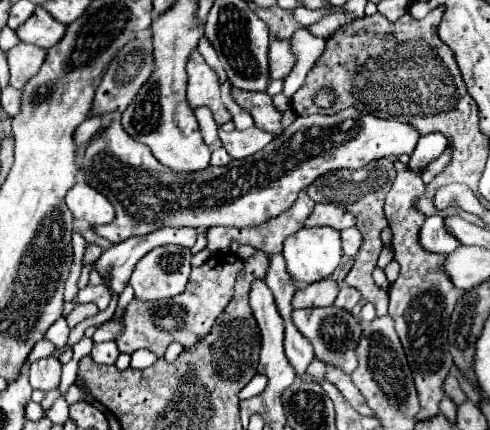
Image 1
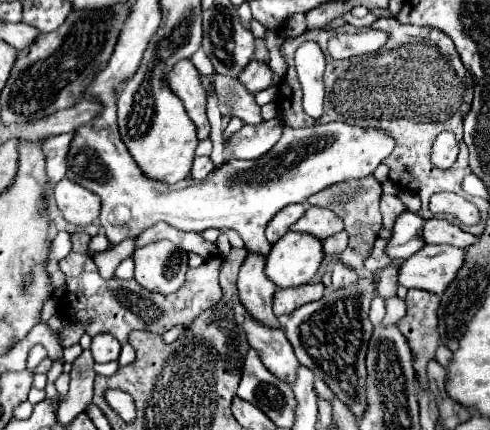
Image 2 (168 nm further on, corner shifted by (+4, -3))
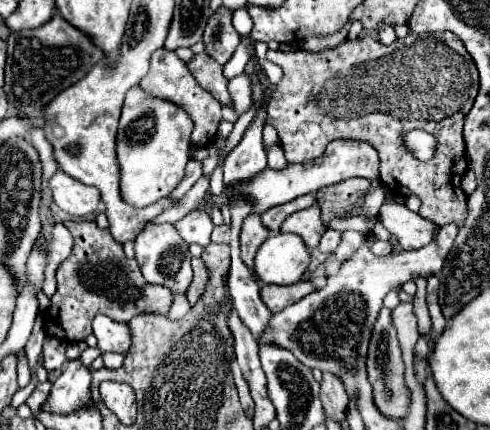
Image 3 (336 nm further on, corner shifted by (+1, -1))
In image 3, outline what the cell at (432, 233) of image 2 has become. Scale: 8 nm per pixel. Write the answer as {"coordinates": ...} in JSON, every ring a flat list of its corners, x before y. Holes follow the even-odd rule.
{"coordinates":[[384,203,378,219,382,225,394,233,404,249,420,249,426,243,434,241,434,235,438,233,438,225,430,223,428,219,422,219,418,213,410,211,406,205,400,203]]}

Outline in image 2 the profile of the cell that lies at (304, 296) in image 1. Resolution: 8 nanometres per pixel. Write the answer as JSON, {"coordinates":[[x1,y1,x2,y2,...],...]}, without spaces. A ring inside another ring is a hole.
{"coordinates":[[307,283,301,287,291,287,291,289,277,289,273,295,273,311,275,315,291,313,299,305,311,303,319,297,323,297,325,285,323,283]]}

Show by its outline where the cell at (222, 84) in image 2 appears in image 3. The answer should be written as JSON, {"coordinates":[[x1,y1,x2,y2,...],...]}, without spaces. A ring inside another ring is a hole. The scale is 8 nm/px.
{"coordinates":[[200,53,200,55,194,55,194,59,188,63,188,67,190,67,192,75,196,77,196,81,202,85,202,89,212,93,222,105,232,107,230,93,228,93,228,79,224,77,222,67,218,63,214,63,214,59,210,59,206,53]]}

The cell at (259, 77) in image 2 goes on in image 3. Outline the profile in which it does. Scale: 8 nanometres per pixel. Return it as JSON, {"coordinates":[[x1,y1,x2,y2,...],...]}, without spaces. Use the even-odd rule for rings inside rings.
{"coordinates":[[242,73,242,75,236,75,234,79,230,79,228,91,232,95,234,111,238,115,250,109,250,105,252,105,252,81,250,81,250,75]]}

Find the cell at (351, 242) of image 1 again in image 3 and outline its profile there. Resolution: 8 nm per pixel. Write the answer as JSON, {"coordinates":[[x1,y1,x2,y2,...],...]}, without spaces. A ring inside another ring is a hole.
{"coordinates":[[328,229,328,231,324,233,318,249,320,249,322,253,326,253,326,255,332,255,332,253,336,251,336,247,340,245,340,241,342,241,342,233,340,233,340,231,334,231,334,229]]}

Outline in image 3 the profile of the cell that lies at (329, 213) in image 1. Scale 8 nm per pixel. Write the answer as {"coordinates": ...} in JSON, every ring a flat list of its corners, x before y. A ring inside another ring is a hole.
{"coordinates":[[316,205,310,207,310,209,302,209,302,211,292,213,280,227,282,233,300,235,310,249,314,249,320,243,320,239,322,239,326,229,328,227,322,223,320,209]]}

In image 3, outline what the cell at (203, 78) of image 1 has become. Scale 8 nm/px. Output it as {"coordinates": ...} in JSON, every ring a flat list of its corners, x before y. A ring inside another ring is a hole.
{"coordinates":[[158,49,158,51,152,55,148,75,146,75,140,83,142,83,142,89,146,89,148,93,158,95,160,99,178,103,178,105,192,117,192,121,194,121,192,145,204,147,204,145,210,145,210,143,214,141,214,135,216,135,218,125,220,125,220,121,222,121,222,115,220,115,222,105,220,105,208,91,202,91,202,87,198,87,198,81,196,81,194,75,190,73,188,65,186,65,176,53]]}

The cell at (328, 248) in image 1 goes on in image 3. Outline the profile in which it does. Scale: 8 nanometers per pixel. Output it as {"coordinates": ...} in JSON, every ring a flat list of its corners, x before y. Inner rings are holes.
{"coordinates":[[276,233,260,245,254,259,254,271,262,283,294,285,302,281,310,261,310,249,298,235]]}

